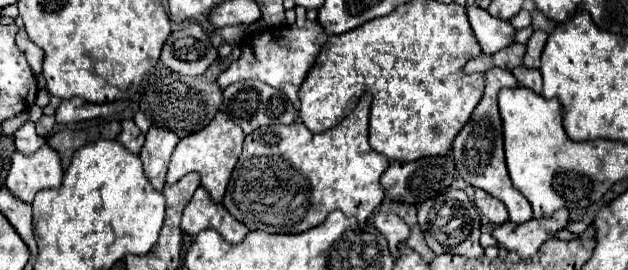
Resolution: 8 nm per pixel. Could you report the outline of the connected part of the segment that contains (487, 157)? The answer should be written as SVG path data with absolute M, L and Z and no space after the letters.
M491 68L489 72L485 72L483 100L475 108L469 124L465 124L465 128L457 134L457 140L453 140L453 156L455 156L457 170L465 182L469 182L471 186L481 188L481 190L489 192L491 196L495 196L497 200L501 200L509 210L511 224L525 224L527 220L533 218L533 210L529 208L529 202L525 200L525 196L521 196L521 192L517 192L517 188L513 188L513 182L509 180L509 174L505 168L505 156L503 156L501 118L499 118L499 110L497 110L497 92L503 86L509 86L509 88L517 86L517 80L509 70Z

